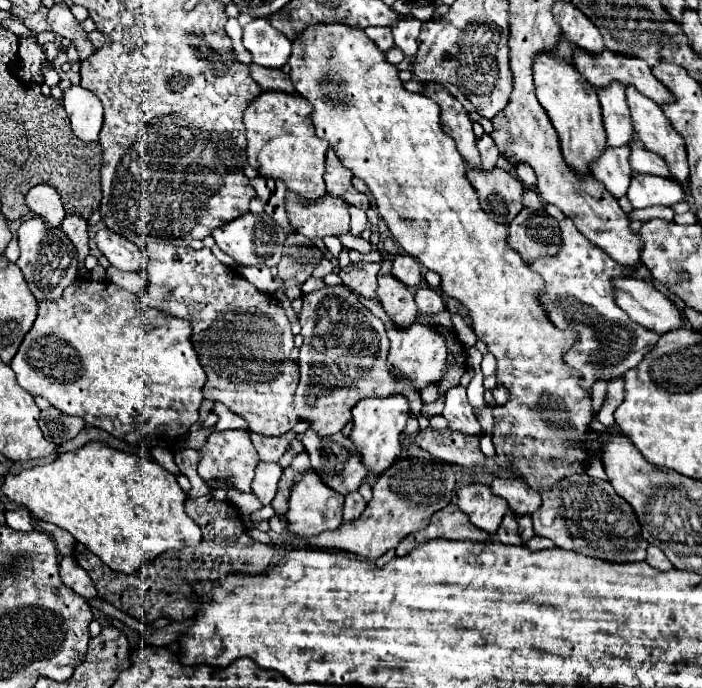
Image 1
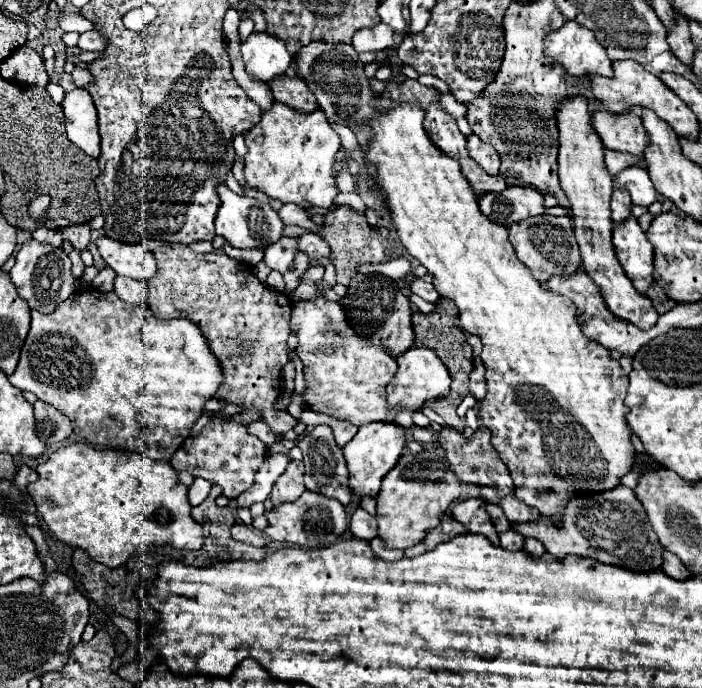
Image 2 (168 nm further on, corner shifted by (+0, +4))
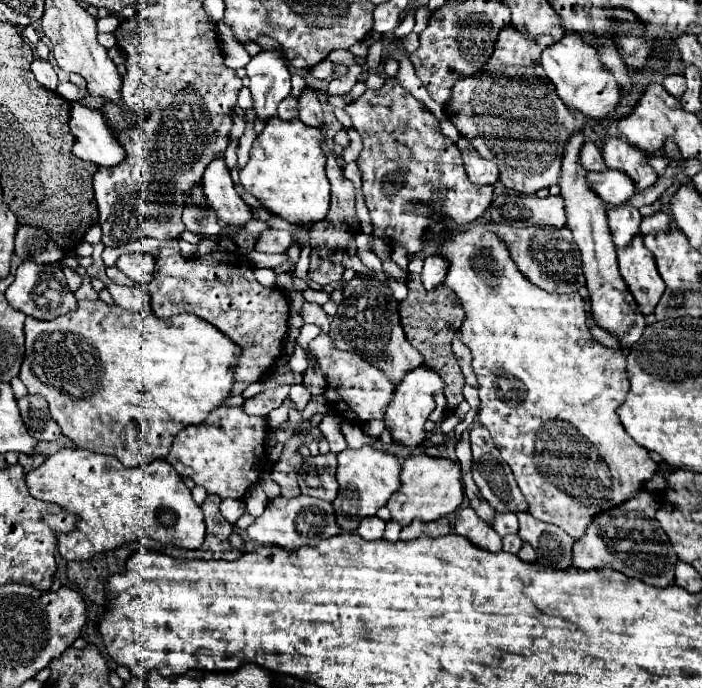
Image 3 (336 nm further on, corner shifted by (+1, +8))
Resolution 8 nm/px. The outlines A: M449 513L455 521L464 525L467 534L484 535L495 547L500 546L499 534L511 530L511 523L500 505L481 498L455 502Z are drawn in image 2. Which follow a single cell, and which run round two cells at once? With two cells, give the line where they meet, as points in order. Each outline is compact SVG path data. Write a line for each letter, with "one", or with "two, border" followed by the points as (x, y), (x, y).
A: two, border (485, 502), (484, 508), (498, 534)

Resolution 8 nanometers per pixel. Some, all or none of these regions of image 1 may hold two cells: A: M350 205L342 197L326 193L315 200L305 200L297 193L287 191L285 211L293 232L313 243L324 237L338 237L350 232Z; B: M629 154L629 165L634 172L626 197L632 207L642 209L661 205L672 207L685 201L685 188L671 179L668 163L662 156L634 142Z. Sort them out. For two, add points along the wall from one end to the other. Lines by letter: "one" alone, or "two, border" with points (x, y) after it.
A: one
B: two, border (634, 173), (648, 172), (670, 178)

